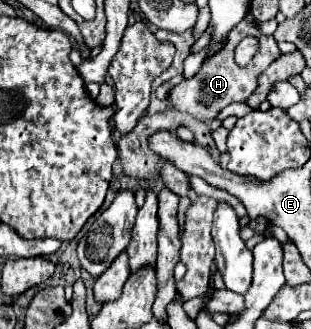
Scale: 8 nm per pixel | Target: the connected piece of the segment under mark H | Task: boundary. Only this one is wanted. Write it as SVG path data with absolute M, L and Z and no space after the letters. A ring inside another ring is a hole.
M240 21L240 25L236 25L236 27L230 31L228 43L226 43L226 47L224 47L220 53L208 57L192 79L184 79L182 83L178 83L176 87L170 89L168 99L166 99L166 101L168 101L168 107L172 107L172 109L176 109L176 111L186 111L186 113L190 113L194 119L204 121L204 123L206 123L206 121L212 121L212 119L216 119L216 115L218 115L226 105L246 101L246 99L254 93L254 89L256 89L256 79L258 79L258 75L260 75L278 55L280 55L280 51L278 51L278 45L276 45L276 41L274 41L272 35L262 35L262 33L260 33L256 27L252 27L248 21ZM248 35L252 35L252 37L258 39L260 49L256 51L256 55L252 57L252 61L250 61L246 67L238 67L236 61L234 61L234 49L236 49L236 45L238 45L244 37L248 37Z

